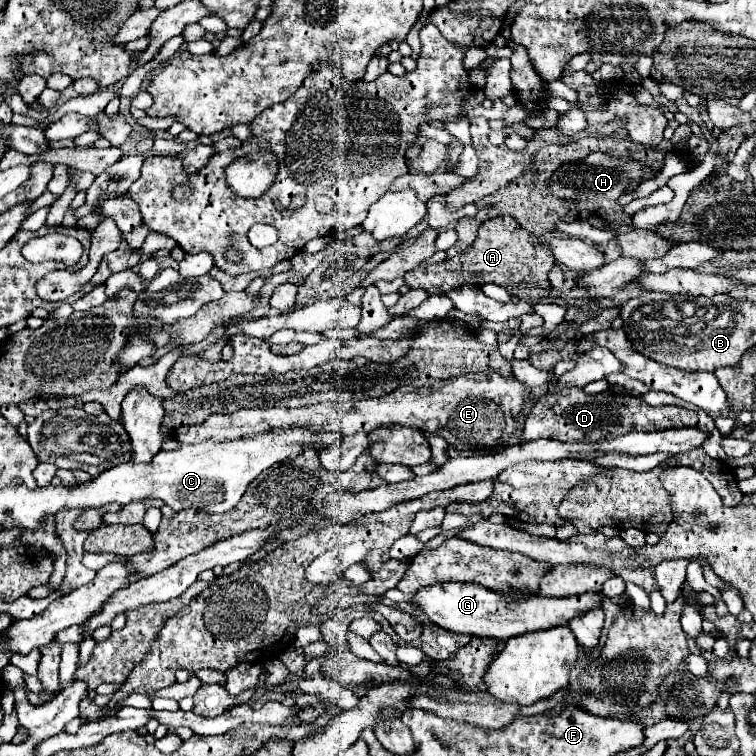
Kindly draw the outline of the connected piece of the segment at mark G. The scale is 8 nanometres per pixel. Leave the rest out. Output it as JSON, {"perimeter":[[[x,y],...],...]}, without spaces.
{"perimeter":[[[435,583],[419,587],[413,593],[413,605],[435,625],[451,631],[465,633],[471,637],[493,637],[507,641],[509,637],[543,631],[559,625],[567,625],[573,615],[581,615],[593,607],[601,607],[601,593],[583,593],[571,597],[531,597],[521,601],[505,599],[487,587],[469,583]]]}

